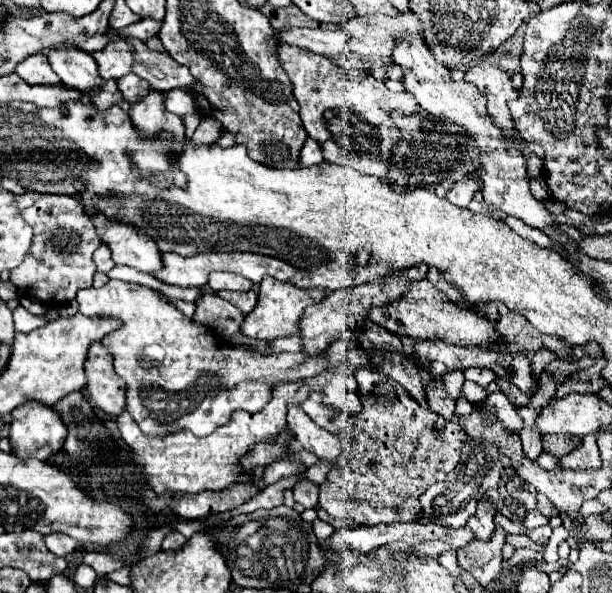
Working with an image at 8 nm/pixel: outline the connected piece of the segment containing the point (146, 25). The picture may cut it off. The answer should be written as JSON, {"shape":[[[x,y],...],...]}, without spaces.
{"shape":[[[141,19],[141,21],[137,21],[137,23],[133,23],[133,25],[129,25],[129,27],[121,29],[121,31],[119,31],[119,29],[111,29],[110,31],[121,36],[136,37],[137,39],[141,39],[141,41],[147,41],[149,37],[157,35],[157,33],[159,33],[159,29],[161,29],[161,23],[159,23],[159,21]]]}

